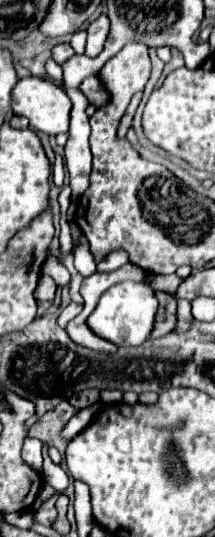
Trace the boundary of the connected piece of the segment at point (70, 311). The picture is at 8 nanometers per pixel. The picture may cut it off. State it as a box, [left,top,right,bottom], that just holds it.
[58,303,82,327]

